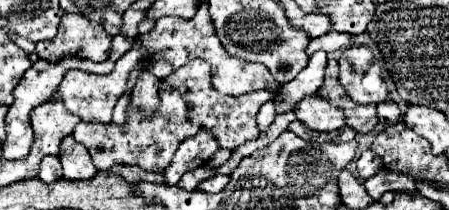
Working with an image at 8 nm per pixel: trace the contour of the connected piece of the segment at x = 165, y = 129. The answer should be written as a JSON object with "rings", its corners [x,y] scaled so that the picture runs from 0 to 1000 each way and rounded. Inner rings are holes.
{"rings":[[[432,281],[419,310],[401,319],[396,338],[388,338],[383,357],[374,357],[370,376],[356,386],[356,510],[343,538],[343,557],[325,567],[325,557],[307,548],[294,510],[285,510],[281,519],[281,548],[285,548],[281,595],[258,605],[249,586],[227,595],[227,586],[183,586],[178,576],[169,595],[169,614],[165,614],[165,662],[200,719],[200,748],[205,748],[209,786],[218,795],[218,814],[241,814],[249,786],[272,776],[272,786],[307,786],[321,814],[347,814],[347,824],[356,824],[356,814],[365,814],[374,795],[374,776],[388,748],[396,690],[414,652],[437,643],[445,614],[486,624],[486,671],[490,671],[490,700],[499,700],[499,710],[526,710],[543,671],[570,662],[579,633],[575,633],[566,557],[570,557],[579,500],[592,490],[592,481],[601,481],[601,471],[606,471],[606,433],[566,433],[557,452],[530,452],[530,462],[486,443],[472,414],[472,395],[468,395],[468,319],[463,319],[463,300],[450,290],[450,281]]]}

